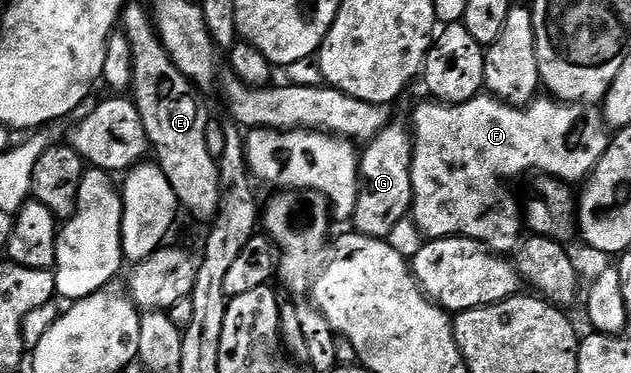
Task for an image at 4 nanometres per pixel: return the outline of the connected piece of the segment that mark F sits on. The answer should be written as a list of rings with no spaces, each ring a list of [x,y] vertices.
[[[482,94],[473,100],[468,100],[462,104],[446,104],[444,102],[428,102],[421,104],[413,112],[413,207],[411,209],[411,219],[421,232],[422,237],[436,238],[438,236],[466,236],[472,240],[477,240],[484,244],[490,252],[498,254],[513,254],[518,251],[522,243],[521,228],[523,232],[523,212],[519,207],[519,200],[512,196],[505,189],[505,180],[513,180],[516,176],[521,176],[524,172],[532,174],[544,174],[553,176],[556,180],[563,180],[566,184],[573,186],[578,182],[584,181],[590,172],[595,170],[599,158],[609,149],[611,139],[610,129],[605,123],[605,117],[600,107],[591,104],[565,104],[562,100],[552,98],[535,98],[531,103],[518,106],[507,104],[504,100],[497,99],[496,96]]]

